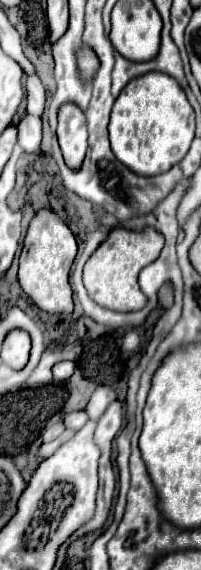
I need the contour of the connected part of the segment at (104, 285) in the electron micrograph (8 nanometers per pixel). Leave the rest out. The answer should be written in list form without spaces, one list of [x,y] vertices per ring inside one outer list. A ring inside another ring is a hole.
[[[112,229],[108,239],[96,249],[96,253],[84,265],[84,287],[92,301],[100,307],[120,313],[140,311],[146,305],[146,295],[138,287],[138,273],[146,265],[154,263],[160,257],[164,247],[164,237],[154,229],[144,231],[128,231],[128,229]],[[134,285],[138,287],[134,291]]]

